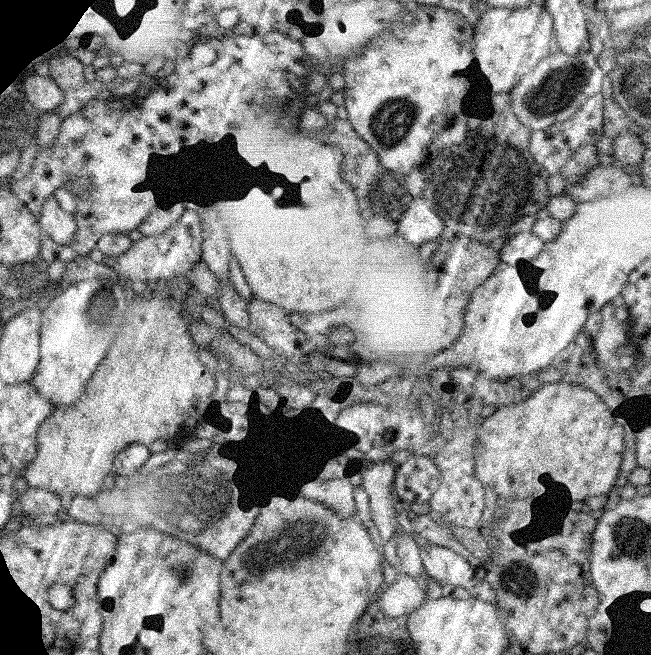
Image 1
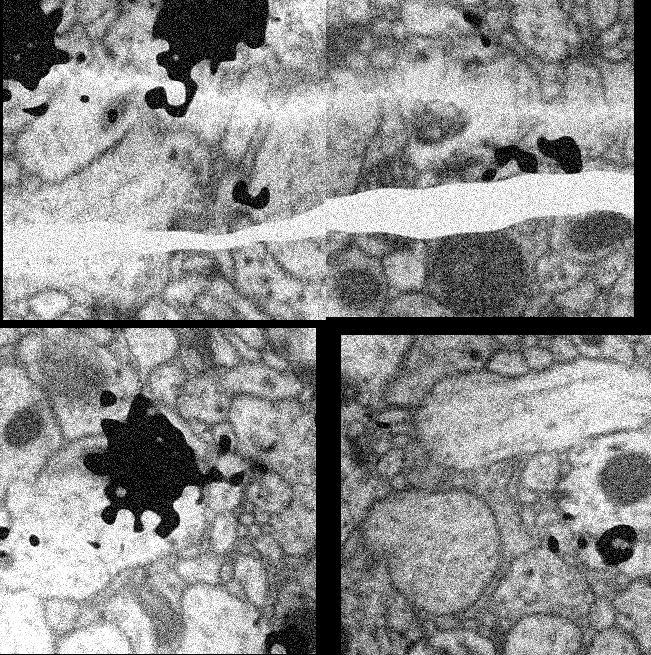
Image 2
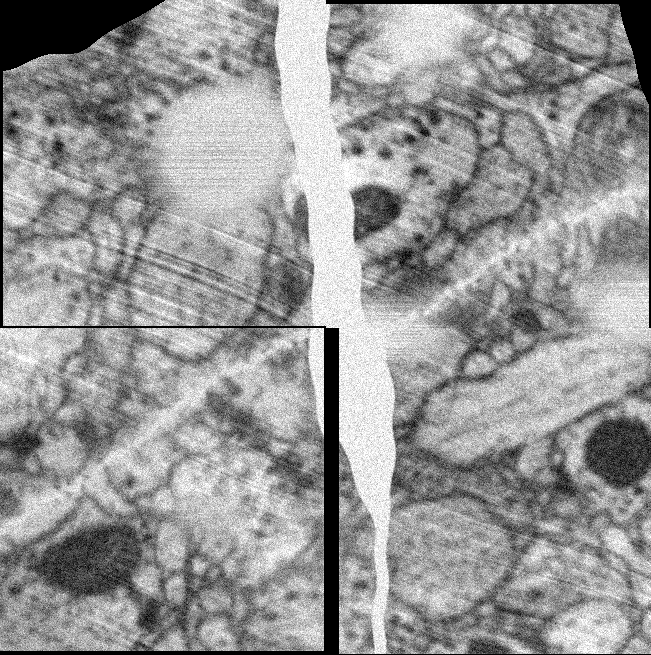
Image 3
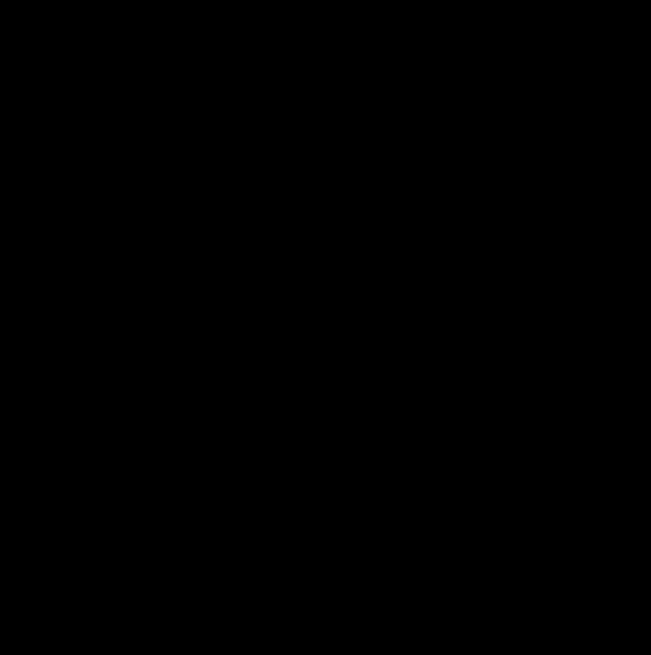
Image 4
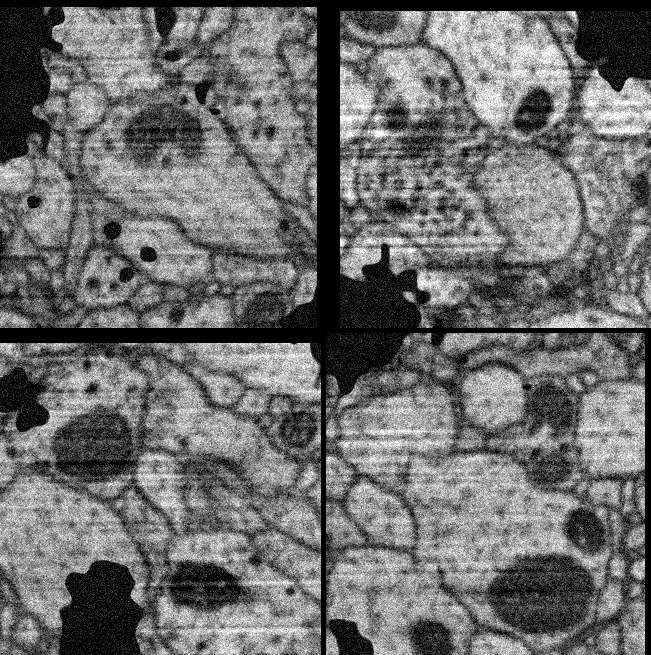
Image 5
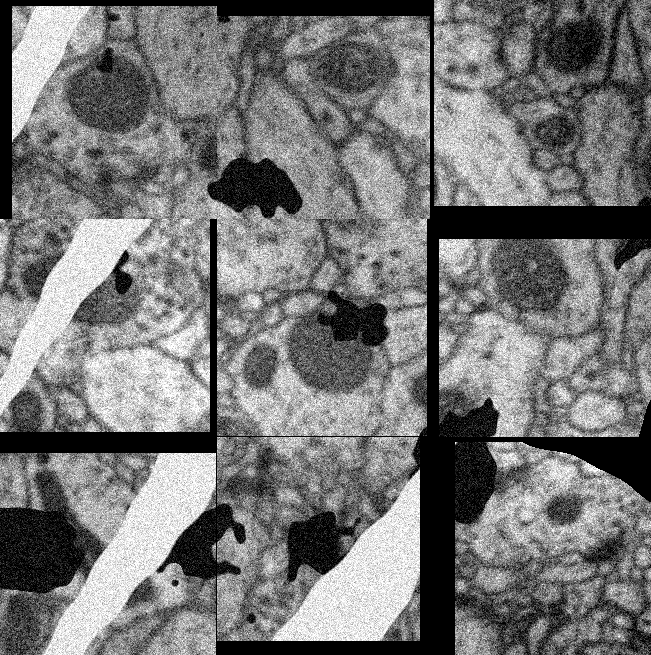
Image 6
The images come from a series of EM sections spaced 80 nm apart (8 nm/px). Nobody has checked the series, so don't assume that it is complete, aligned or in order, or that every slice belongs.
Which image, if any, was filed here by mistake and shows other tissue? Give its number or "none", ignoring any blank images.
none

